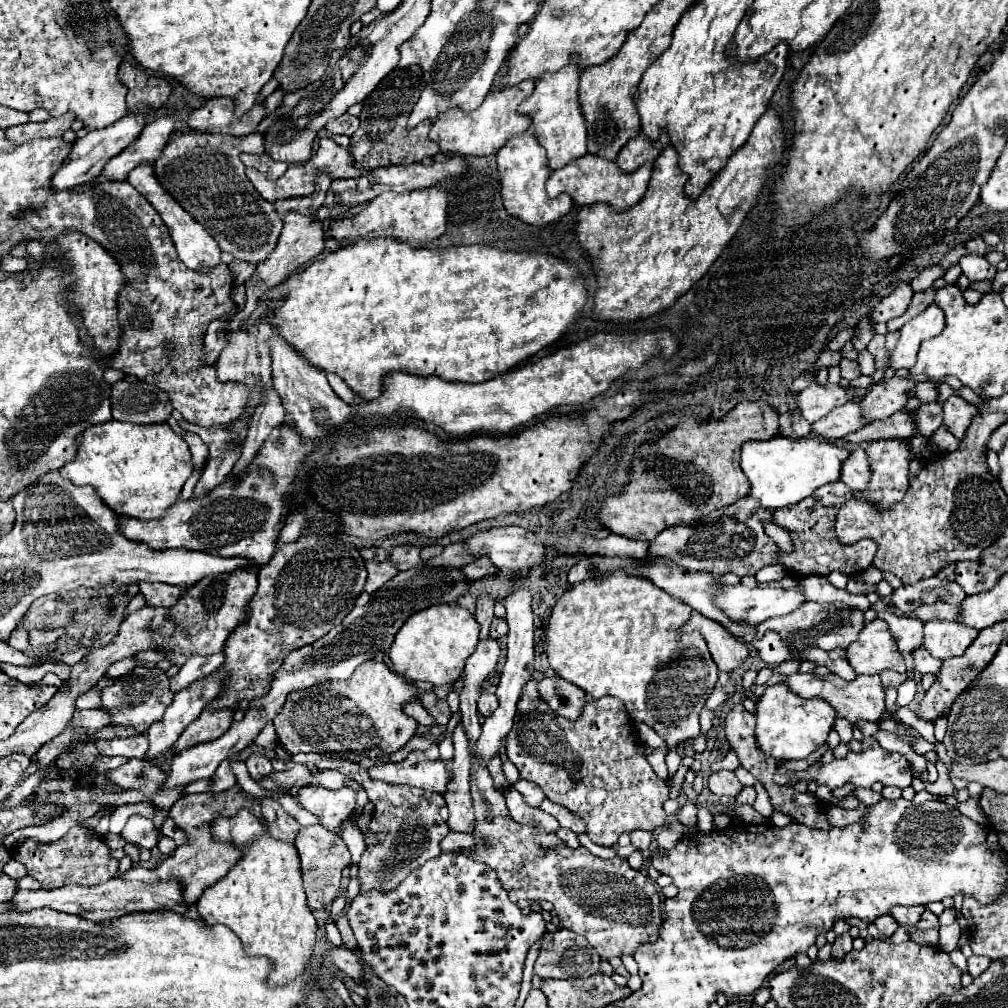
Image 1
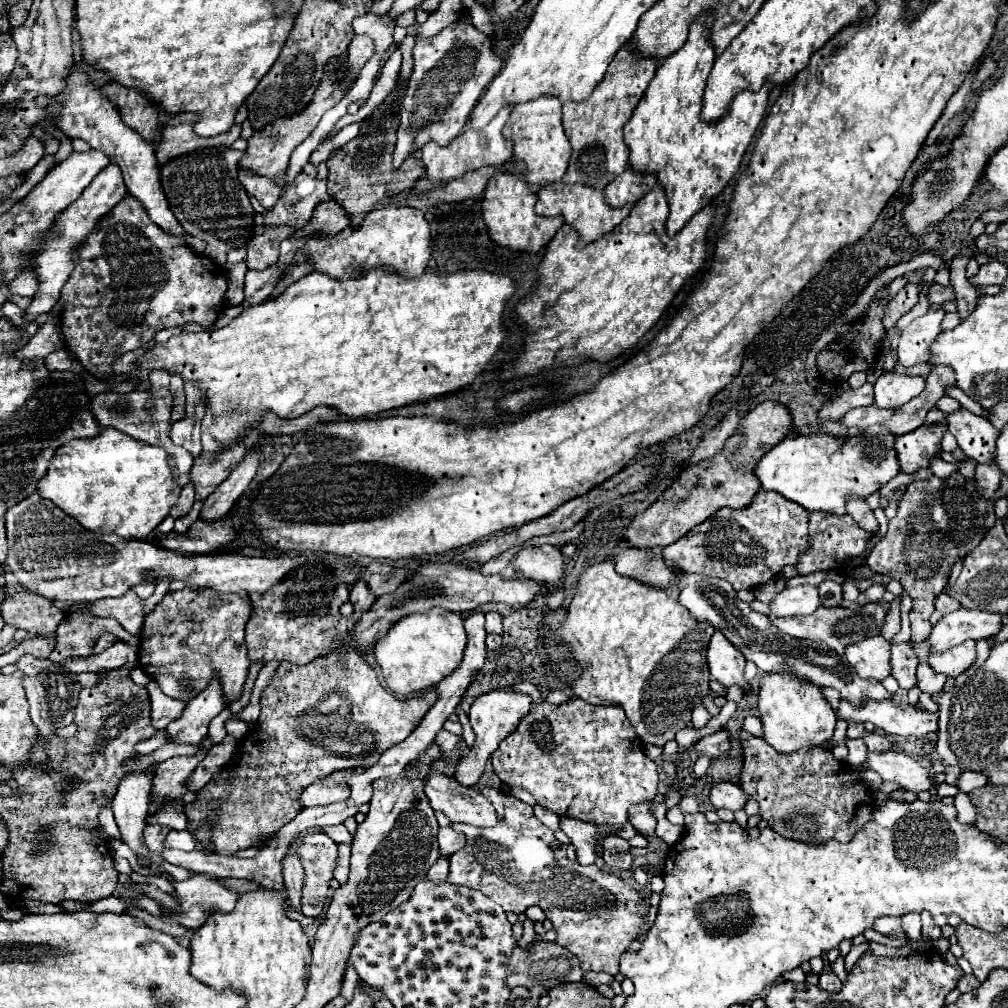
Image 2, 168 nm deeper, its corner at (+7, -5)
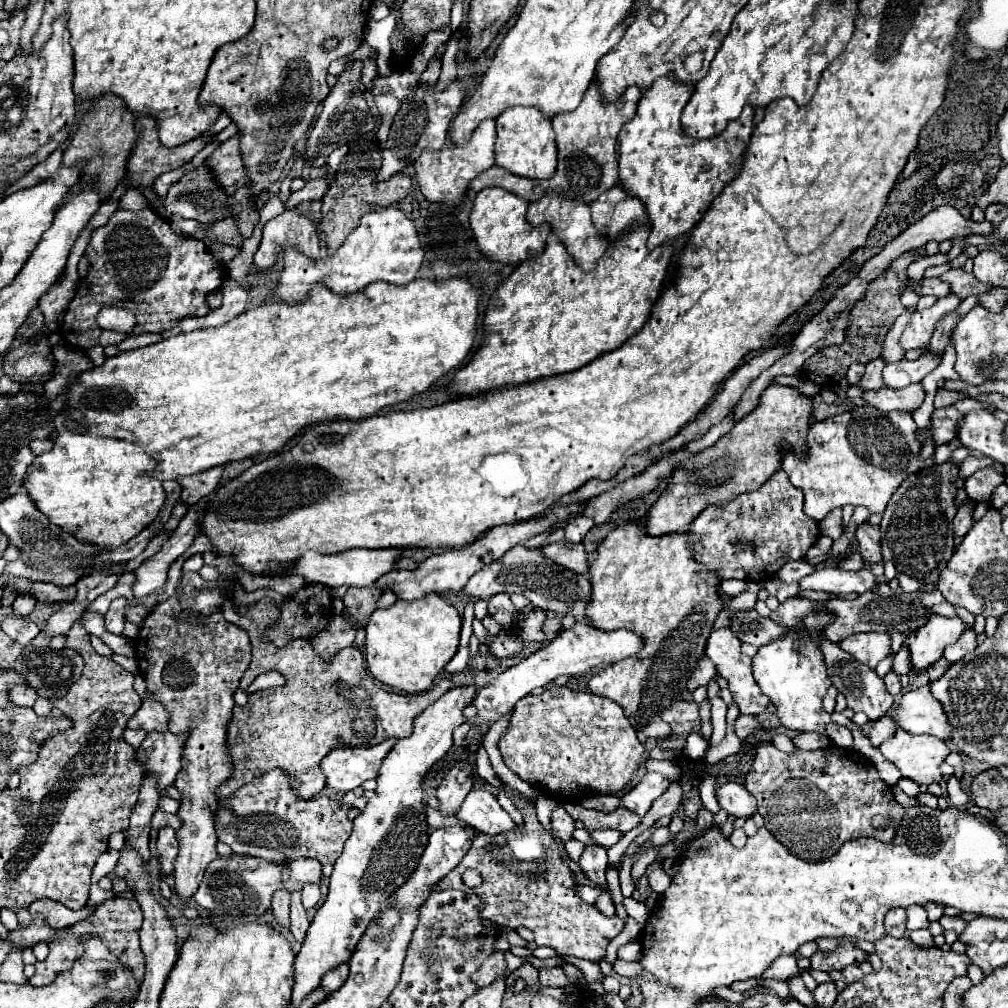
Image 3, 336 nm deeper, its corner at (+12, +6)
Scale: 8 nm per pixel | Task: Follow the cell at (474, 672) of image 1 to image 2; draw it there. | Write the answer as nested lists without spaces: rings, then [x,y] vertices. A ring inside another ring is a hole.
[[[484,787],[480,793],[492,801],[498,813],[498,825],[480,829],[466,823],[452,823],[452,829],[466,835],[466,847],[450,857],[450,875],[446,881],[482,891],[502,905],[506,913],[520,915],[530,905],[538,905],[552,921],[556,931],[554,943],[576,955],[580,969],[616,977],[620,955],[638,937],[638,929],[644,923],[644,899],[620,877],[596,865],[584,867],[570,861],[566,857],[566,845],[536,819],[530,805],[494,787]]]

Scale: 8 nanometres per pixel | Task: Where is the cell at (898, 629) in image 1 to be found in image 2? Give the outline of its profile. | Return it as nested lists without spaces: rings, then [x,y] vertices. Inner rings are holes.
[[[898,643],[892,645],[892,677],[898,681],[900,689],[912,689],[916,685],[916,667],[918,657],[916,651],[910,647],[910,643]]]

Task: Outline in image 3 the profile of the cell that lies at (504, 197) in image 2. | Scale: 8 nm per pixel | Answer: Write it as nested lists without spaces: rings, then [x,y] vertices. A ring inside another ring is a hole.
[[[483,188],[473,202],[473,212],[469,216],[473,236],[479,244],[479,250],[497,262],[505,264],[519,264],[523,260],[529,260],[529,256],[535,256],[543,250],[543,244],[547,240],[547,234],[551,232],[551,226],[547,222],[539,226],[531,226],[525,218],[529,202],[521,196],[515,196],[513,192],[505,188]]]

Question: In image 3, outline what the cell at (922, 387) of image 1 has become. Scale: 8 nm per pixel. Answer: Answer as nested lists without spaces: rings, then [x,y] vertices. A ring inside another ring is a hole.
[[[963,398],[963,400],[957,400],[953,406],[955,406],[959,412],[969,412],[971,410],[980,409],[993,412],[996,409],[993,405],[977,402],[977,400],[973,400],[973,398]]]

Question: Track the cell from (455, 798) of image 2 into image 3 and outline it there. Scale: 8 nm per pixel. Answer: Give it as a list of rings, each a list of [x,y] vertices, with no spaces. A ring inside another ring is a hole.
[[[481,788],[469,792],[461,808],[457,810],[457,818],[485,834],[507,832],[511,826],[515,826],[515,822],[501,808],[497,798],[491,792],[481,790]]]

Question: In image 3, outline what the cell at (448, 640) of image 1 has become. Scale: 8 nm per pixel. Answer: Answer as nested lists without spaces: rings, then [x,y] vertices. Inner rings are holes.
[[[427,594],[419,600],[397,600],[393,606],[375,610],[367,622],[365,658],[369,672],[403,692],[427,690],[433,678],[455,656],[459,646],[461,616],[455,606],[447,604],[439,594]]]

